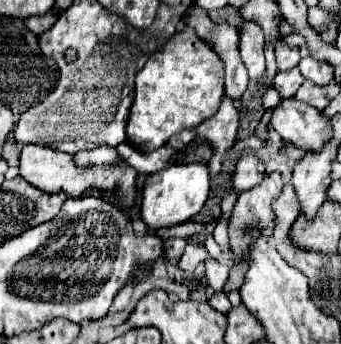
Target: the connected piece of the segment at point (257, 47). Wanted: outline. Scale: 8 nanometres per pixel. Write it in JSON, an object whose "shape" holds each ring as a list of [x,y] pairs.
{"shape":[[[243,22],[239,28],[241,34],[241,58],[251,78],[261,78],[265,72],[265,56],[263,56],[263,30],[255,22]]]}

